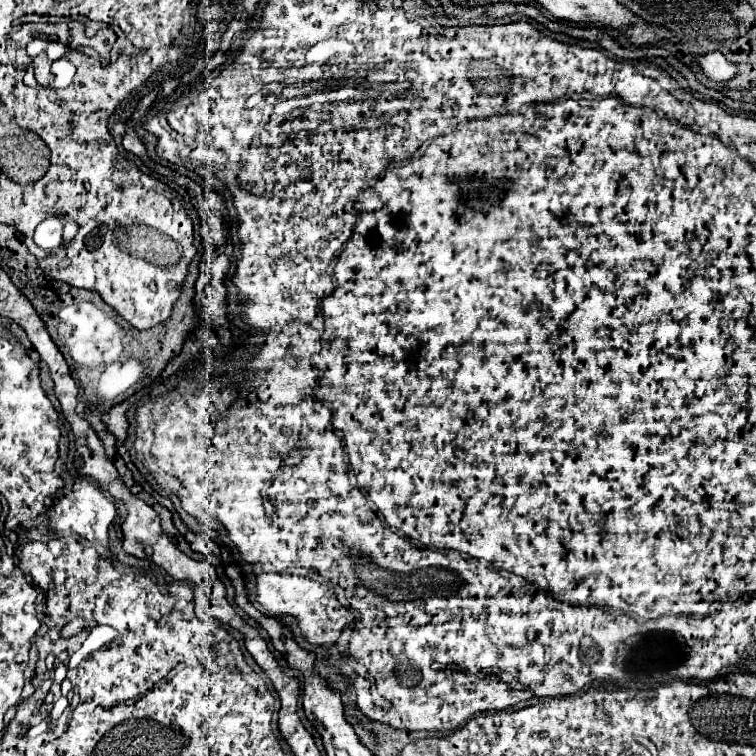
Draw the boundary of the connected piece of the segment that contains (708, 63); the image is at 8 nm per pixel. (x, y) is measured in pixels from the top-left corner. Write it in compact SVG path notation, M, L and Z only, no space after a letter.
M721 51L697 55L697 61L699 61L701 69L705 71L705 75L717 83L725 83L731 77L735 77L735 73L737 73L737 67L733 63L729 63Z

